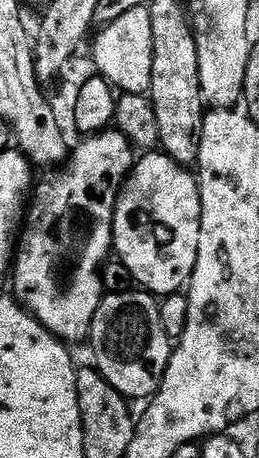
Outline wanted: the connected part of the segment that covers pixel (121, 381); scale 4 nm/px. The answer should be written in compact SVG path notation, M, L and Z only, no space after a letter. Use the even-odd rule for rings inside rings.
M144 289L106 294L91 325L89 345L93 347L95 367L103 378L128 400L148 400L159 390L160 376L167 373L167 365L177 344L175 321L170 312L161 307L160 298ZM143 357L157 359L157 373L146 371Z

